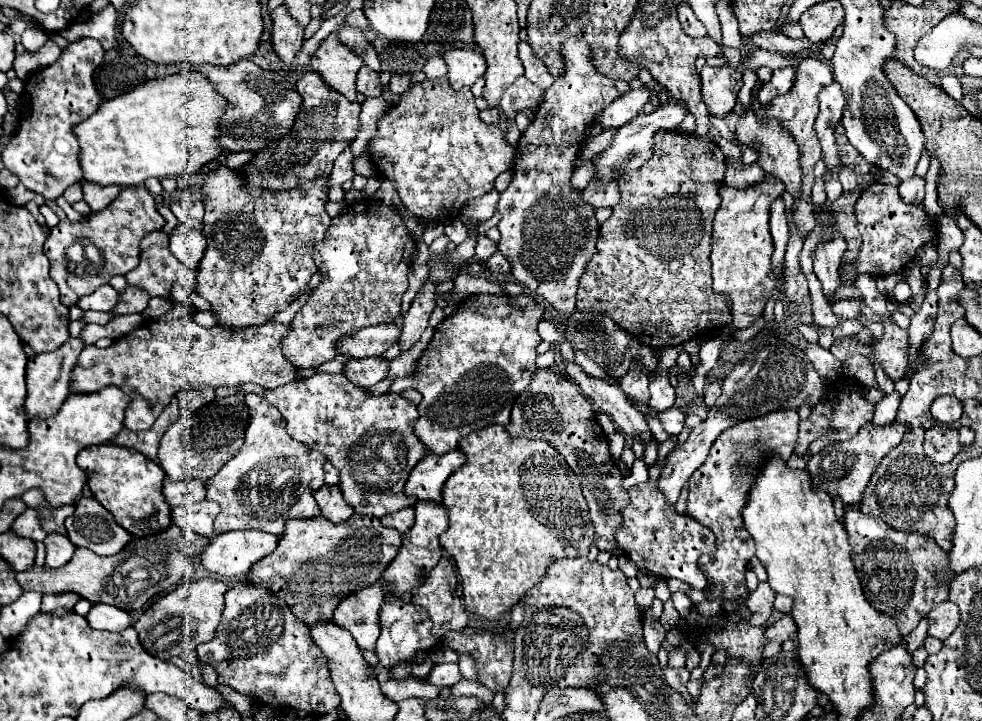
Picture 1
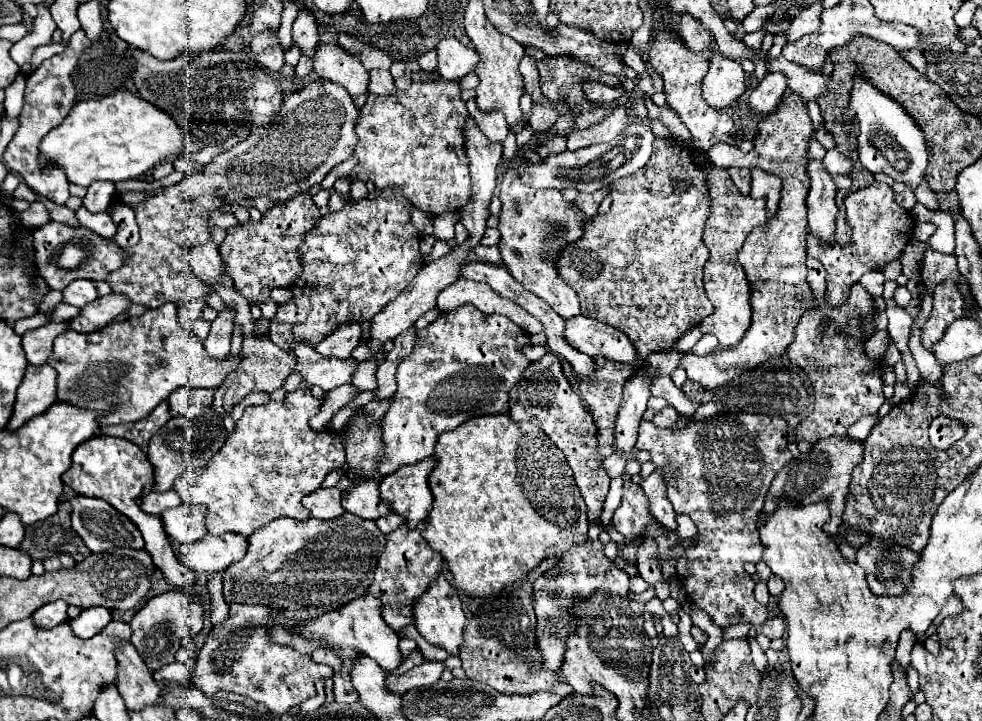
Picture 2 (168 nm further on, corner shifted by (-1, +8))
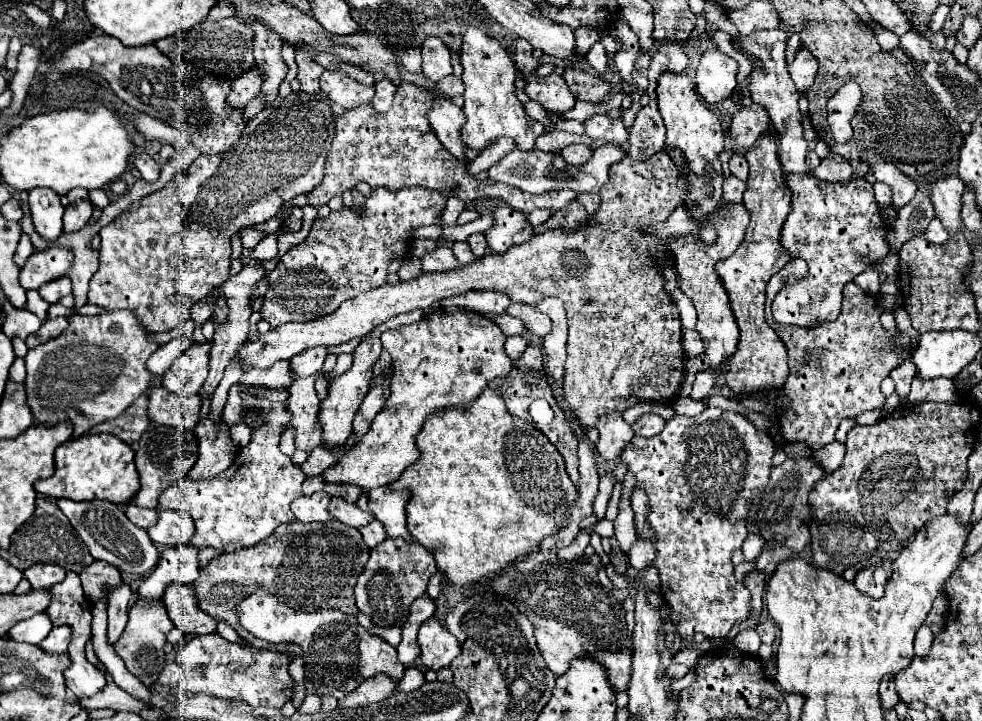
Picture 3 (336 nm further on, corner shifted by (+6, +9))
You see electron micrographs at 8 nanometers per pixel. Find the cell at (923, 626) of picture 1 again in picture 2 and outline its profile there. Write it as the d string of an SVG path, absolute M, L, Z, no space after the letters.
M903 632L901 638L899 638L899 644L897 644L897 664L901 666L901 672L907 672L907 668L909 668L913 646L915 646L913 634L911 632Z

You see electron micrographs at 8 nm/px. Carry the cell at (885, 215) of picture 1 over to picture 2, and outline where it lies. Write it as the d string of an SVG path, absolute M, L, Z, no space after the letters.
M873 182L871 186L849 194L845 198L845 214L847 214L847 224L851 228L851 238L845 246L837 242L835 244L823 242L811 232L807 234L807 256L817 258L827 272L825 298L829 306L845 304L845 300L849 298L851 286L859 282L859 278L865 272L881 270L887 262L899 260L901 252L905 250L905 246L909 244L913 236L913 226L915 226L915 220L911 218L911 214L903 210L899 204L895 204L891 186L881 182Z

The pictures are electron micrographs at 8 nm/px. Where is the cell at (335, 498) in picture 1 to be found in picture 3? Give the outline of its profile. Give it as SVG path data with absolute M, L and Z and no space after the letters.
M320 491L320 493L314 493L310 497L298 497L298 499L294 499L292 513L302 523L312 523L312 521L326 523L326 521L332 519L332 515L328 511L328 505L330 505L330 497Z

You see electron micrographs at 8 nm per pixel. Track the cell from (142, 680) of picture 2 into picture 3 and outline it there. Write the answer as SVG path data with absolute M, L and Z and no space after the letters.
M122 583L116 587L108 599L108 643L114 647L118 643L126 621L128 621L128 603L130 603L130 587Z

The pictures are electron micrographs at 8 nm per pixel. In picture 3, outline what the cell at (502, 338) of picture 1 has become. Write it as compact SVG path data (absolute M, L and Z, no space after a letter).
M454 305L438 307L428 317L416 323L384 331L380 339L384 349L392 357L390 395L386 399L384 409L374 417L368 433L358 441L358 445L354 445L332 469L322 473L322 477L328 483L354 483L364 491L382 487L386 483L394 483L402 475L402 471L418 459L416 435L420 433L422 423L426 421L428 415L446 407L474 403L488 387L490 381L494 381L496 377L506 377L512 369L512 359L504 351L506 335L502 333L502 329L494 325L492 319L488 319L486 315L480 315L462 307L454 307Z

